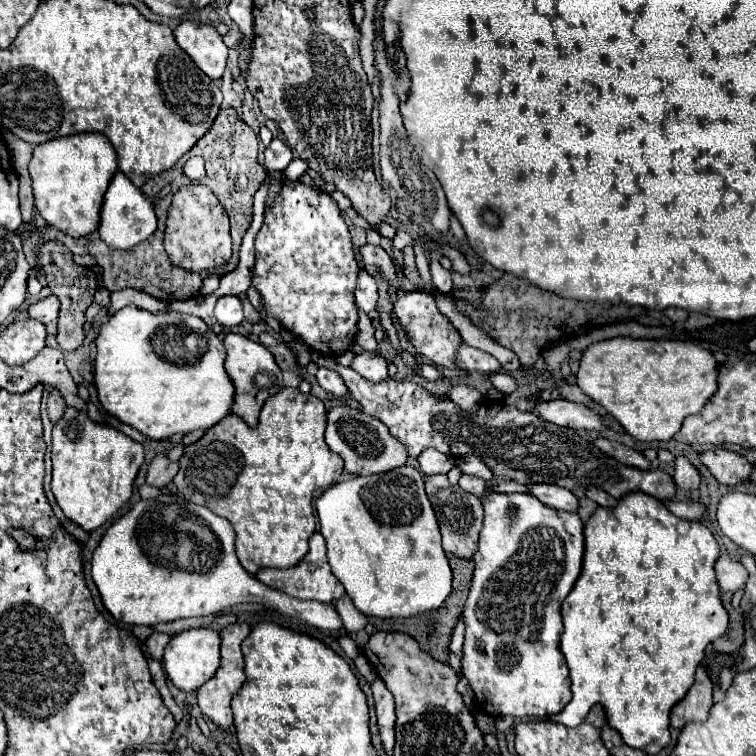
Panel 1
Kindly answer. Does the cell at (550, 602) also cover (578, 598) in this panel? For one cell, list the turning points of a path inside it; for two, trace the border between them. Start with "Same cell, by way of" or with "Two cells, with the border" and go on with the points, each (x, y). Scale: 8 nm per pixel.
Two cells, with the border (564, 656), (560, 649), (560, 639), (564, 632), (561, 612), (562, 603), (580, 576), (585, 544)

